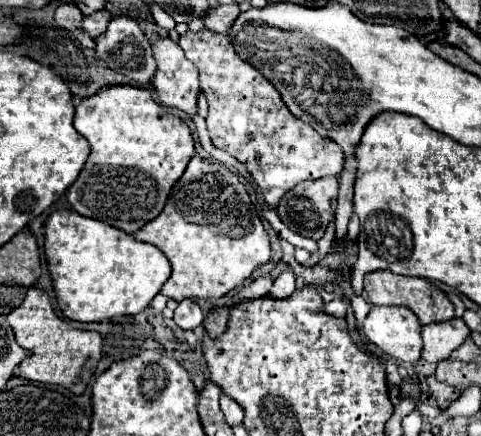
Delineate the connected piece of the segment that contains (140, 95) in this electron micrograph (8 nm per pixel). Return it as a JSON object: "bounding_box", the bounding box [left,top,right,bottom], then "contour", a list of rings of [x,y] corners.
{"bounding_box":[68,85,194,235],"contour":[[[114,85],[84,99],[76,107],[74,127],[80,135],[86,137],[92,153],[78,179],[68,189],[70,205],[84,217],[104,221],[124,233],[134,235],[140,227],[158,217],[172,185],[182,177],[186,163],[194,155],[194,141],[188,125],[180,117],[166,113],[166,109],[152,99],[150,91],[130,85]]]}

